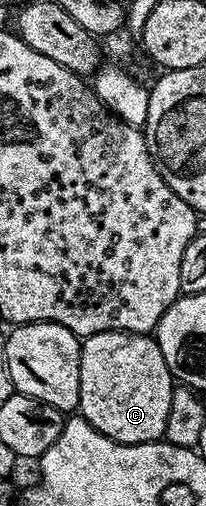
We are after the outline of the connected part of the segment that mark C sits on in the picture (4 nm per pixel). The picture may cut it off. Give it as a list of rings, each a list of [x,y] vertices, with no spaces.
[[[107,331],[87,336],[80,345],[79,414],[115,443],[154,443],[163,436],[174,380],[151,334]]]

